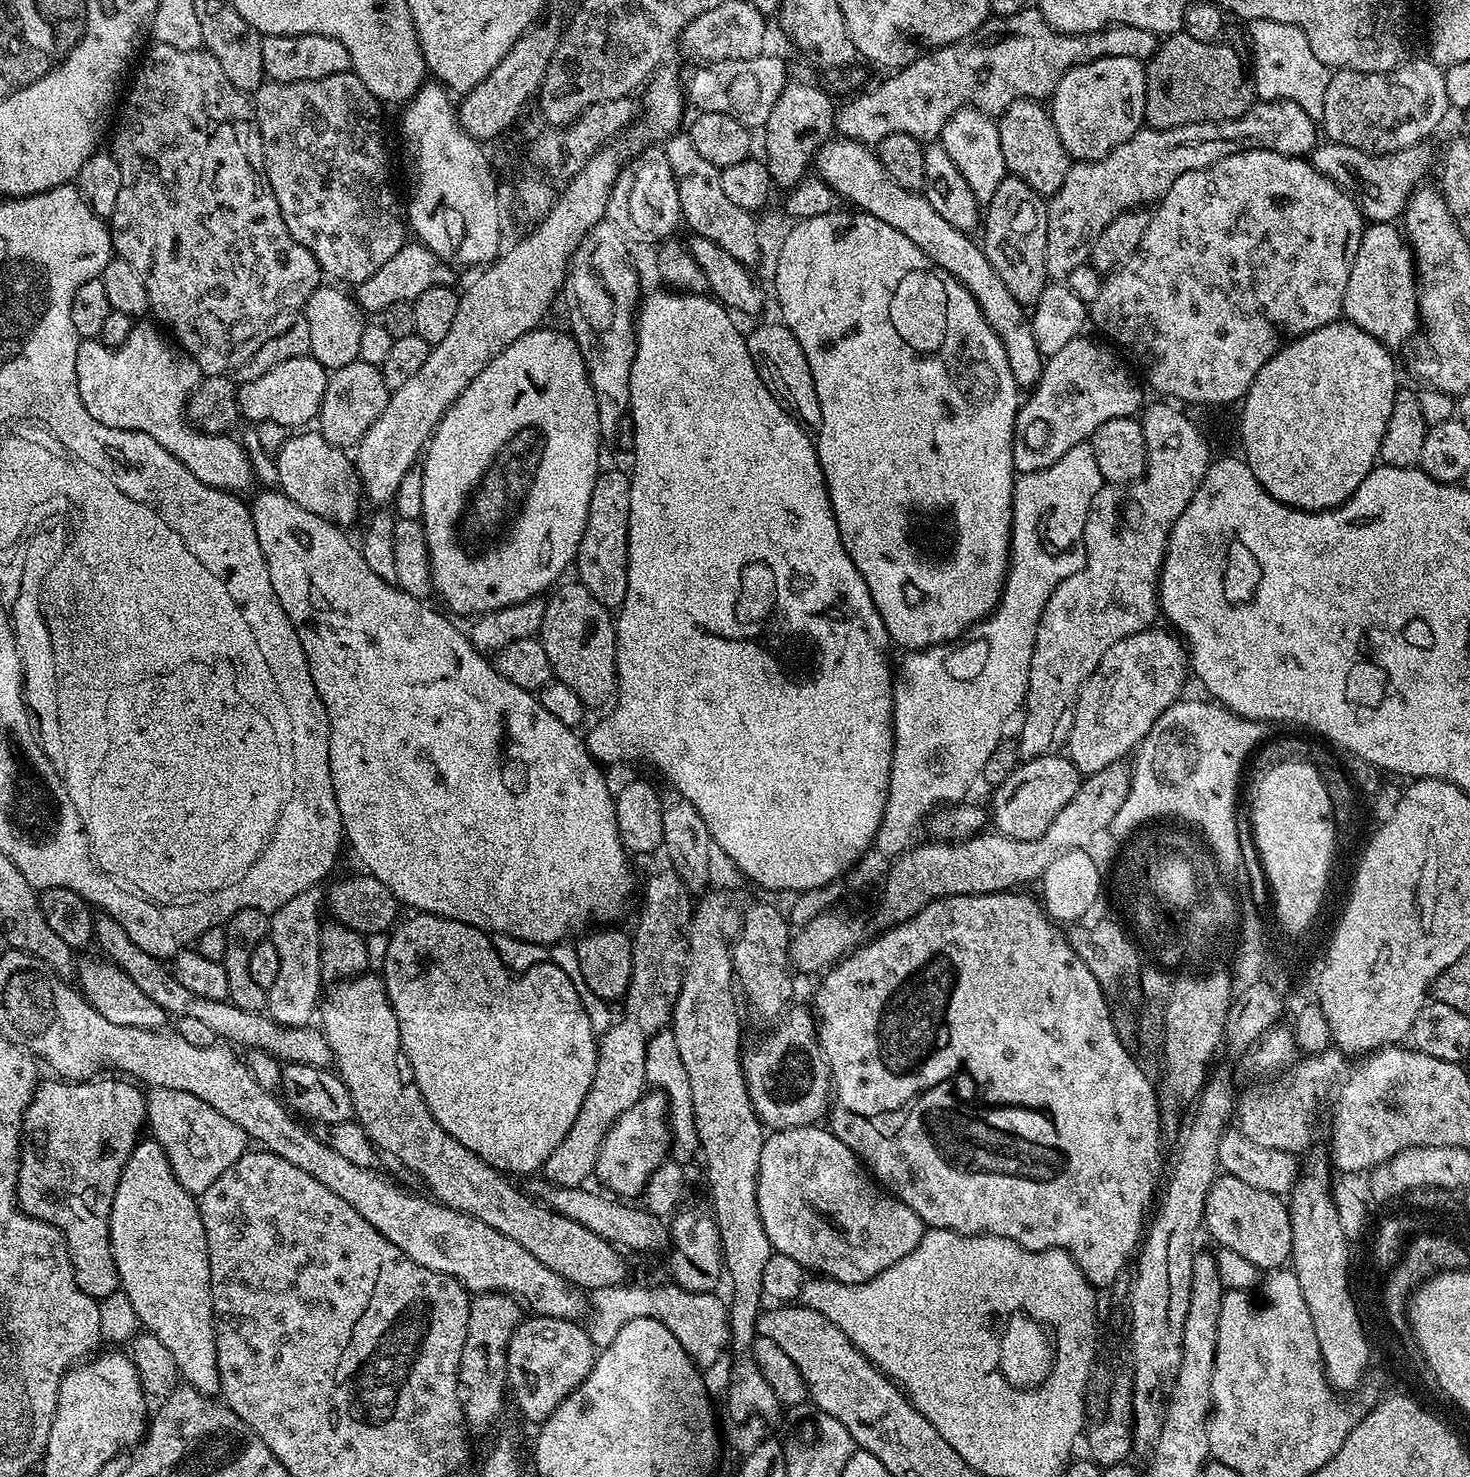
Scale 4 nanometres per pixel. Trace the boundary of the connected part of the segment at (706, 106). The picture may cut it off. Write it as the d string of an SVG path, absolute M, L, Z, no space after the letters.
M761 54L754 58L742 58L741 60L714 60L705 63L692 77L686 80L686 100L693 109L714 114L730 114L730 118L738 118L750 130L763 129L764 123L770 118L770 110L774 110L774 102L782 94L782 90L788 85L790 73L780 56L768 56Z

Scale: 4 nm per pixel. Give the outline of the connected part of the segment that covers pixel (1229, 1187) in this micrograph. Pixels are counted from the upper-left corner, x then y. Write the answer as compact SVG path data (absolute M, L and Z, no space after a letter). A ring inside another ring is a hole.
M1217 1175L1206 1194L1203 1227L1206 1232L1208 1228L1219 1247L1235 1250L1261 1270L1276 1270L1289 1263L1292 1235L1287 1203L1279 1195L1258 1190L1239 1178Z

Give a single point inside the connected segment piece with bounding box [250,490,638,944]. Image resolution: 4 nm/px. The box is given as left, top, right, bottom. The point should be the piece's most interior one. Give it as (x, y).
(460, 792)

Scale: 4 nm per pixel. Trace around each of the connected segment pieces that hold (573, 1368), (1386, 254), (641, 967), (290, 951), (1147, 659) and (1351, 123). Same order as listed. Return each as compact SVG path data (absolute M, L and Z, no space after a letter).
M535 1314L521 1319L507 1346L507 1380L511 1399L512 1396L516 1399L522 1415L533 1416L536 1422L547 1420L548 1415L587 1378L596 1364L597 1355L598 1349L592 1344L583 1323Z
M1372 222L1365 227L1358 254L1354 254L1350 282L1346 282L1342 316L1390 350L1402 347L1412 336L1412 324L1420 324L1414 257L1403 231L1395 223Z
M665 870L656 872L648 881L643 881L644 905L640 908L640 917L636 920L636 932L631 933L632 957L634 966L630 974L630 986L624 995L622 1007L624 1013L617 1024L608 1028L608 1033L599 1037L596 1045L596 1065L594 1066L594 1082L590 1082L590 1090L586 1090L586 1099L578 1109L578 1118L574 1118L574 1126L566 1133L566 1138L554 1146L554 1152L546 1158L542 1176L562 1187L580 1186L587 1176L591 1177L596 1163L596 1154L610 1126L623 1112L628 1110L646 1090L644 1078L646 1068L646 1050L648 1042L657 1032L667 1029L672 1019L672 1008L676 1005L678 994L682 990L682 978L688 961L688 928L692 925L694 898L682 878L676 872Z
M317 886L310 890L302 890L302 894L294 894L294 898L290 898L290 902L286 902L282 906L278 906L276 911L271 913L270 916L270 938L274 942L274 947L278 950L278 958L281 962L281 968L278 970L278 978L274 982L274 986L270 986L268 989L268 1007L266 1009L267 1015L271 1016L272 1019L276 1020L279 1024L285 1024L286 1026L298 1026L299 1028L311 1025L314 1017L318 1012L318 1005L322 1000L322 988L320 992L320 984L324 980L322 974L322 958L320 957L320 929L322 927L322 919L320 920L320 908L322 912L322 905L326 900L326 892L323 887Z
M1153 626L1116 640L1102 662L1086 678L1074 710L1074 726L1066 755L1082 774L1097 772L1127 757L1140 747L1164 711L1181 699L1184 683L1190 680L1190 653L1185 641L1167 627Z
M1421 58L1421 60L1405 59L1404 63L1399 64L1394 70L1389 72L1362 72L1352 71L1349 68L1337 69L1332 72L1330 82L1327 83L1325 101L1323 102L1323 118L1321 120L1322 130L1327 134L1325 136L1331 143L1340 145L1354 146L1355 149L1361 149L1372 155L1388 155L1398 150L1406 150L1415 144L1425 143L1429 138L1428 135L1439 126L1444 120L1444 115L1450 112L1450 105L1446 98L1446 78L1444 77L1444 69L1439 64L1435 64L1433 60Z

